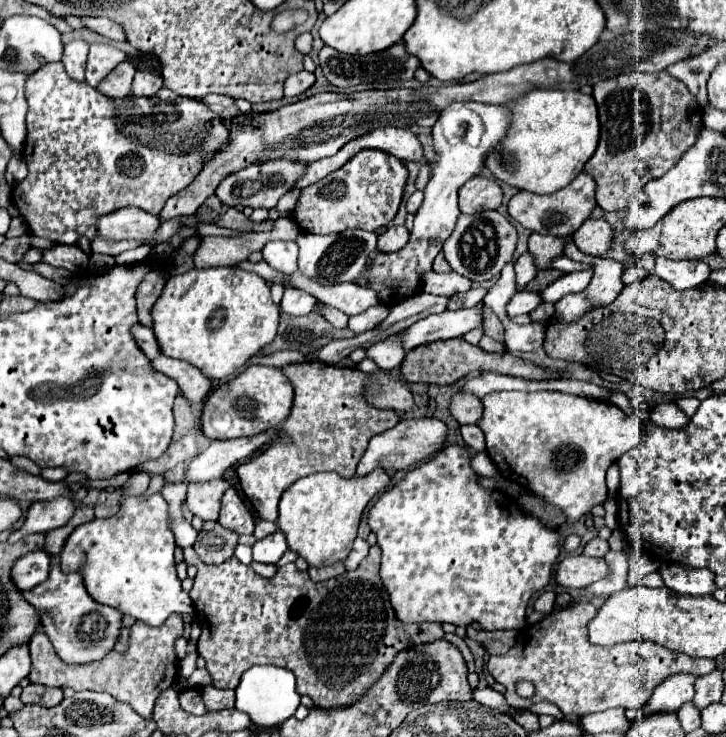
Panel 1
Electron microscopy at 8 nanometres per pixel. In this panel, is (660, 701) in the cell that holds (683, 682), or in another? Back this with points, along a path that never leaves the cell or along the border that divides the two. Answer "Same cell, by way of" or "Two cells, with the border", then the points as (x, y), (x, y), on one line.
Same cell, by way of (670, 688)

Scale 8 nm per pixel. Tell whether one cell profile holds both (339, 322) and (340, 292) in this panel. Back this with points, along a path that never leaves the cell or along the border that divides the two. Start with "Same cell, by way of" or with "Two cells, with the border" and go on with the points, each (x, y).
Two cells, with the border (318, 302), (328, 305), (329, 307), (338, 309), (339, 311), (343, 311), (343, 313), (346, 313), (350, 316)

